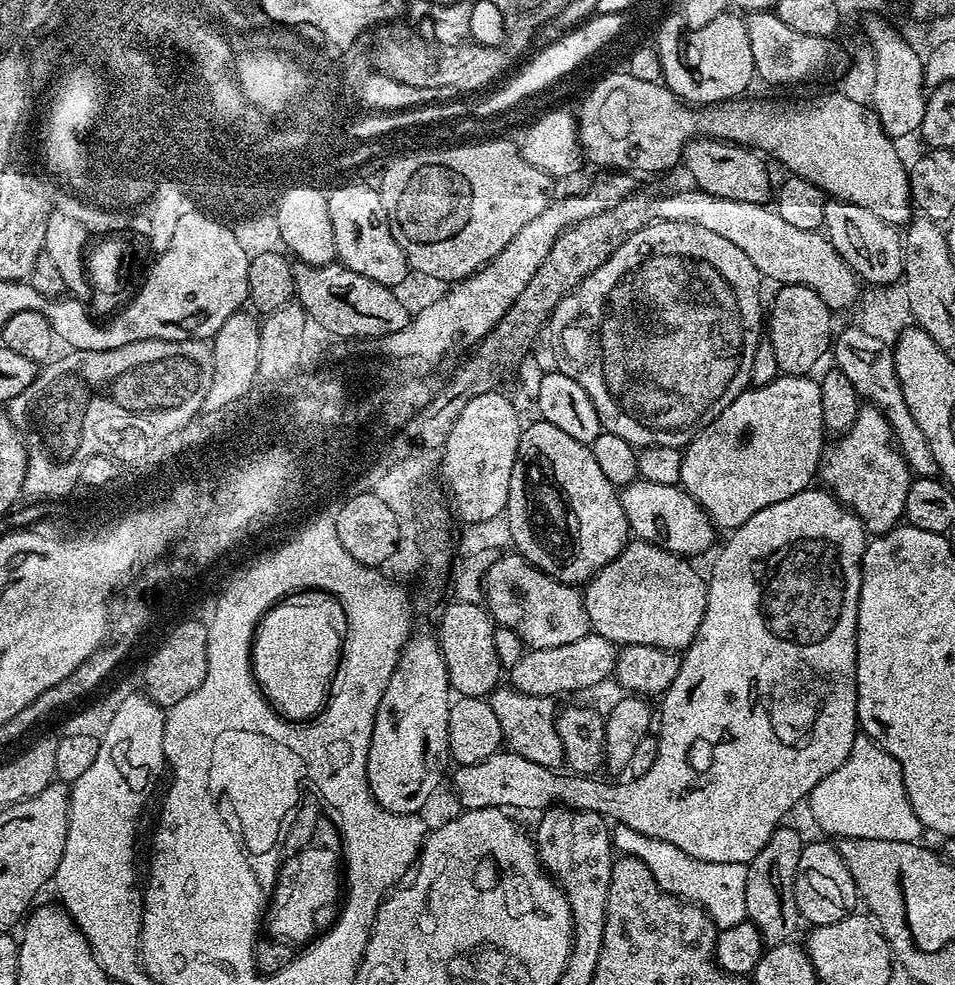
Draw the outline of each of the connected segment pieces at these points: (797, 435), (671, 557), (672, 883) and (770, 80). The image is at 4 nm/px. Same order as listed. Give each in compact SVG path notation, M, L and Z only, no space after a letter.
M779 375L768 384L745 388L710 426L706 426L683 449L680 484L706 510L720 530L742 526L746 518L754 518L758 510L774 506L794 494L803 492L817 479L820 455L824 453L826 417L822 414L822 394L819 383L811 375Z
M633 539L625 544L618 558L602 566L602 570L598 570L598 574L583 585L582 595L586 614L590 618L591 631L617 646L637 644L664 648L674 653L689 648L692 639L698 634L698 626L702 626L702 614L706 614L708 601L708 585L705 577L699 576L692 564L695 563L691 559L647 544L644 540Z
M615 825L612 830L613 847L621 854L636 856L644 862L664 892L698 904L719 929L738 925L746 916L747 865L736 862L702 862L690 858L684 850L670 842L650 838L629 827Z
M775 11L747 13L746 23L750 34L750 54L754 54L755 75L760 76L768 84L796 84L799 80L808 80L819 72L827 70L831 64L840 64L844 60L844 52L835 43L835 39L826 36L811 36L798 34L798 30L790 30L782 18L778 18Z

